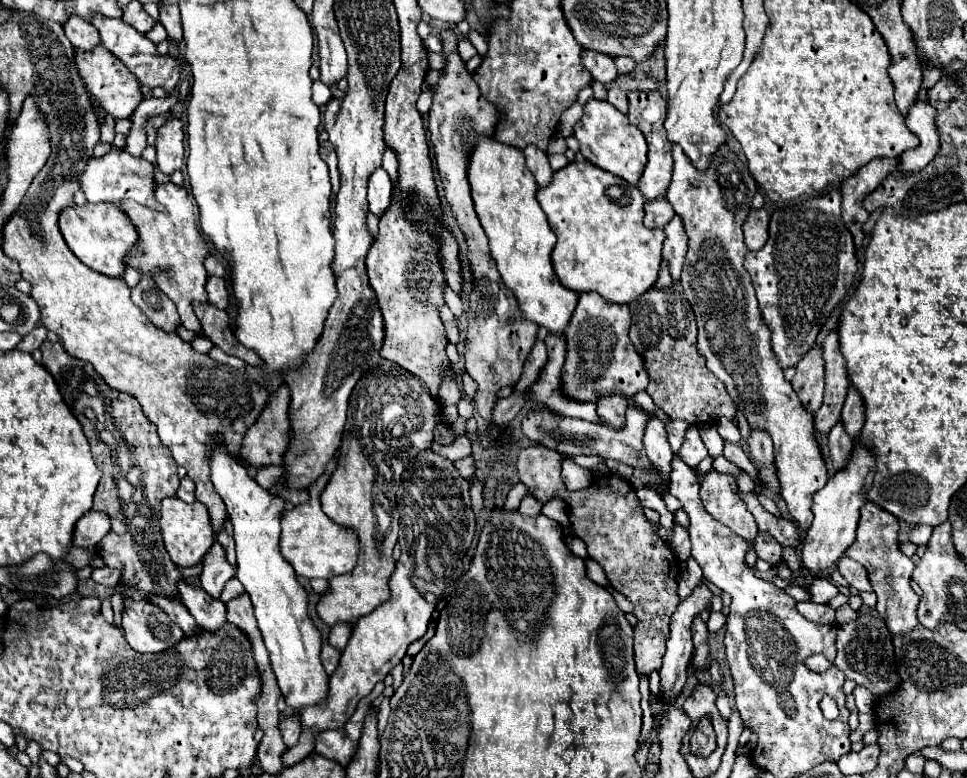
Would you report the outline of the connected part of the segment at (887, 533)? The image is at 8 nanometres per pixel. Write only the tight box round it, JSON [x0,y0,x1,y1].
[847,503,919,633]

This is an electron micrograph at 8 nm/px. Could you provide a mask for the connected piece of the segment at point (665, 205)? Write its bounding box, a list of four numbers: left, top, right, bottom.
[645,197,675,229]

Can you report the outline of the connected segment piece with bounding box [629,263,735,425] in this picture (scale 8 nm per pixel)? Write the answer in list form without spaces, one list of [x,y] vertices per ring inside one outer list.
[[[661,263],[655,287],[635,303],[629,303],[629,307],[633,317],[629,337],[635,349],[647,359],[647,393],[653,397],[653,403],[669,419],[683,419],[691,425],[717,423],[723,417],[735,419],[735,403],[731,401],[725,383],[715,379],[705,365],[705,357],[697,349],[697,323],[693,309],[683,295],[683,287],[673,283],[665,263]]]

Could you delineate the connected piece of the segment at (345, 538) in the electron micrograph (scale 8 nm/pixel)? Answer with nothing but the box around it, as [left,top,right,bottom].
[281,485,359,579]

